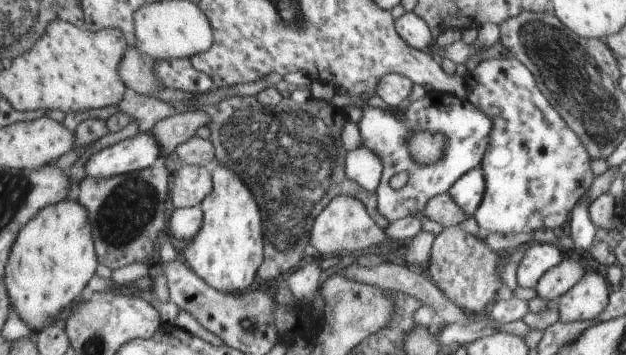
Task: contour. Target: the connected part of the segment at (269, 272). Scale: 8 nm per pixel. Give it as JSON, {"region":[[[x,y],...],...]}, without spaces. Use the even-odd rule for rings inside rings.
{"region":[[[298,87],[290,98],[282,98],[276,106],[264,106],[251,96],[231,96],[212,106],[190,106],[188,102],[176,105],[175,102],[164,102],[128,89],[127,96],[116,105],[83,112],[65,112],[64,126],[74,132],[86,118],[106,121],[110,115],[124,112],[136,119],[140,132],[148,133],[159,120],[176,112],[192,110],[204,110],[210,116],[207,126],[211,132],[209,139],[216,152],[215,163],[231,167],[244,180],[246,188],[252,190],[252,196],[258,204],[262,214],[262,234],[264,240],[268,240],[264,242],[264,262],[259,270],[262,280],[278,278],[280,274],[290,273],[294,266],[298,266],[310,238],[310,234],[304,234],[306,226],[317,220],[330,200],[338,195],[354,197],[363,202],[380,227],[386,228],[389,223],[377,211],[376,192],[368,191],[346,178],[344,160],[347,151],[340,139],[347,121],[346,112],[332,103],[312,98],[309,88]]]}

